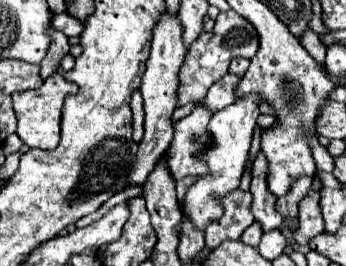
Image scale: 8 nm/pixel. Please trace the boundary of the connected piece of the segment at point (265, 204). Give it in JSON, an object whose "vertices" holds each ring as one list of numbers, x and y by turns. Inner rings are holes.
{"vertices":[[258,152,256,160,252,164,250,192,254,196,252,214,262,224,264,232,276,230,282,224,282,216,276,212,276,198,274,198,274,194,270,194,270,190,266,186,266,174,268,174,266,156,262,152]]}

